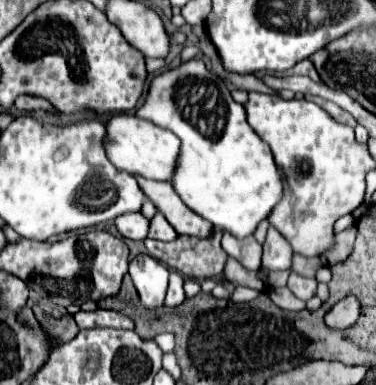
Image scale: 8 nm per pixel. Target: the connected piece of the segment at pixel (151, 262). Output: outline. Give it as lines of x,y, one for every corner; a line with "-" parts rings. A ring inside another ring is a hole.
140,253
130,261
130,277
140,293
142,305
146,309
158,309
164,305
164,295
168,287
168,269
154,257

